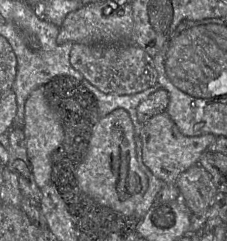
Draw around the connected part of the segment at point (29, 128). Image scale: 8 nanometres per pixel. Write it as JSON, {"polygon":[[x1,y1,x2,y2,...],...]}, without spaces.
{"polygon":[[44,86,34,89,25,102,24,125,27,156,41,189,51,182,52,155,63,140,63,129,49,109]]}

